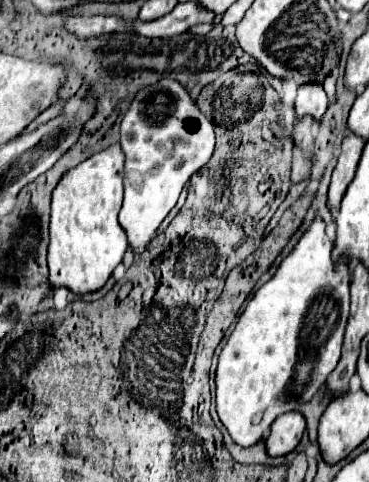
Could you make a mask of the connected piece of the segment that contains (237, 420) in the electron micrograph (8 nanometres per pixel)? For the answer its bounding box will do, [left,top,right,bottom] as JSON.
[215,215,351,447]

